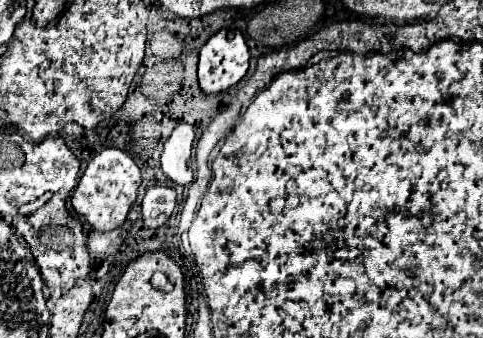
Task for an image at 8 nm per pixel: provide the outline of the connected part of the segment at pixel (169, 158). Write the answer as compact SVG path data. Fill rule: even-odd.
M179 122L173 134L165 140L165 148L161 154L161 170L171 182L179 186L187 186L193 180L193 170L191 170L193 140L195 140L195 130L191 124L185 122Z

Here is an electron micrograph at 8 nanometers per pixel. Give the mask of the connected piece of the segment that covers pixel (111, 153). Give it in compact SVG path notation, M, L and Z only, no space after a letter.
M105 148L89 162L85 174L81 176L77 188L73 190L71 202L79 216L83 216L95 230L109 232L113 228L119 228L137 198L137 188L141 184L141 172L135 160L121 152L119 148Z

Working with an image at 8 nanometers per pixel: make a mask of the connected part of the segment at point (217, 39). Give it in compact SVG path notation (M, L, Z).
M237 28L215 32L199 56L199 84L205 94L225 92L235 86L249 68L249 48L243 32Z

